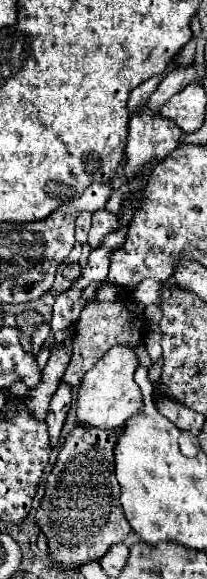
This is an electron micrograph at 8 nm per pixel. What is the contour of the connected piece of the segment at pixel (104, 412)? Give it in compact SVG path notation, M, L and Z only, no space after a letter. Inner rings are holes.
M112 346L82 378L76 406L78 422L96 428L118 428L124 426L134 414L140 414L144 410L144 398L140 386L134 382L134 372L138 366L134 346Z

